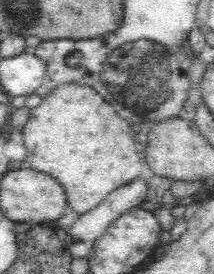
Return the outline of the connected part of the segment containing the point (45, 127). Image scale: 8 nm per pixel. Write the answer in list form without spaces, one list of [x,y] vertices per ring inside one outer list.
[[[61,83],[44,94],[41,103],[35,108],[30,108],[30,118],[22,133],[25,160],[32,169],[58,177],[58,181],[66,190],[69,208],[80,215],[96,207],[111,191],[132,183],[142,174],[144,162],[140,160],[139,152],[135,148],[137,143],[131,123],[119,116],[114,106],[90,84]]]

